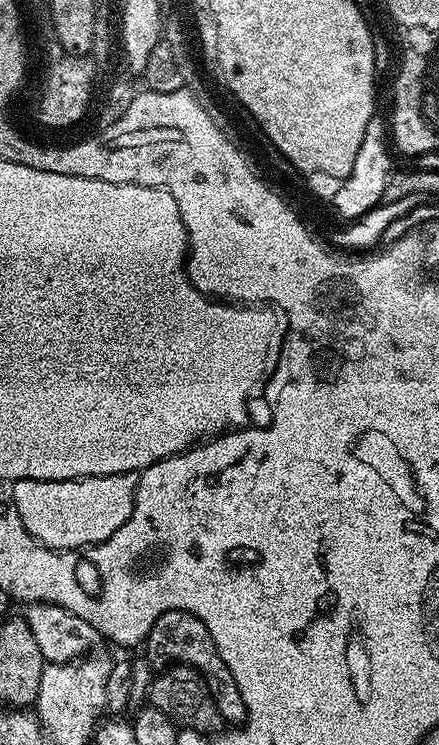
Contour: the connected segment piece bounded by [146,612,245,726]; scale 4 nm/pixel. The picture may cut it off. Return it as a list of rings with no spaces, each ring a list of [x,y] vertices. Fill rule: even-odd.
[[[161,612],[158,619],[152,621],[148,631],[146,637],[147,648],[146,656],[148,660],[155,662],[157,665],[160,663],[160,666],[168,666],[173,662],[186,664],[193,668],[195,672],[200,673],[205,682],[208,683],[208,689],[212,692],[214,702],[220,711],[221,721],[232,726],[238,726],[238,718],[245,717],[242,694],[238,690],[226,662],[222,662],[222,658],[202,621],[196,616],[191,616],[189,612]]]

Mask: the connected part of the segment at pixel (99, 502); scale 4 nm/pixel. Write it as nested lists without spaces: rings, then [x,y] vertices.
[[[136,472],[78,480],[22,479],[11,485],[10,495],[18,506],[22,524],[40,544],[56,551],[77,551],[112,539],[113,534],[128,523],[136,506],[139,481]]]

